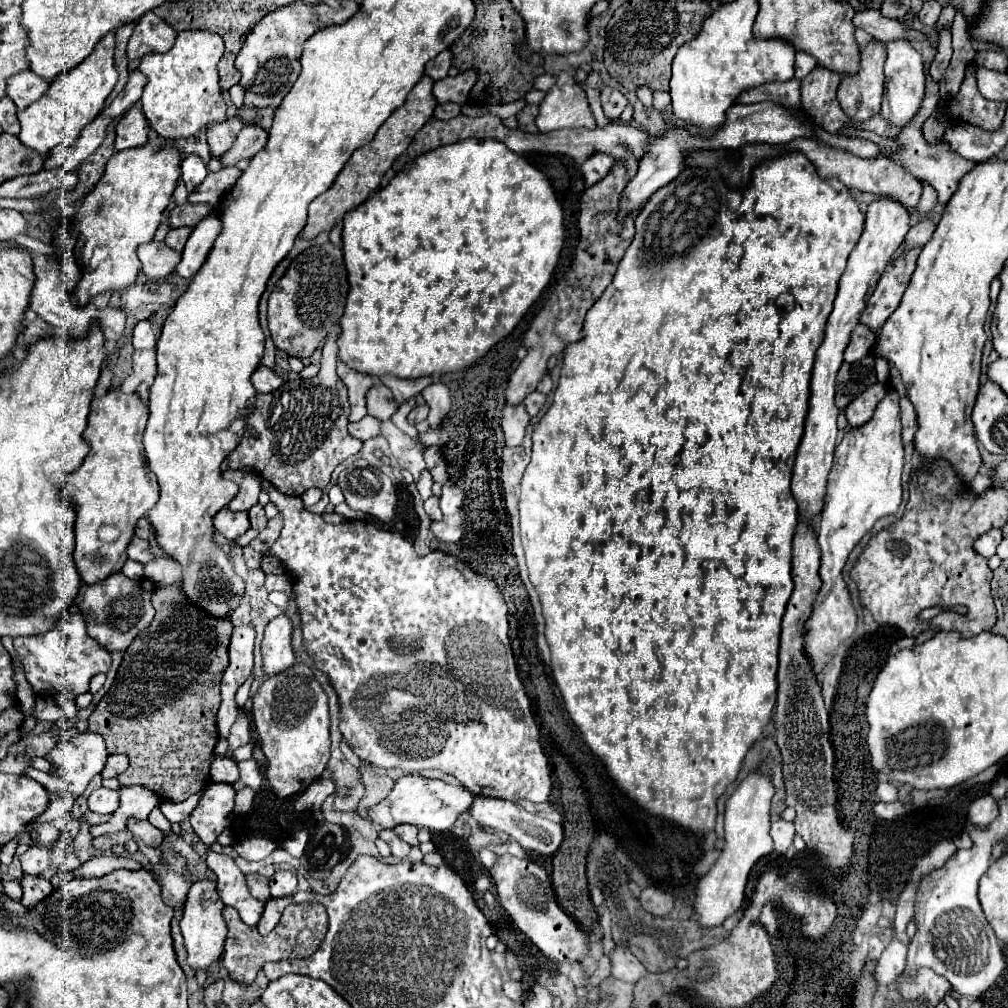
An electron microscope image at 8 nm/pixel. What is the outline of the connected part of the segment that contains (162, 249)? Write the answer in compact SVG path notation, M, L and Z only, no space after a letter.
M155 240L141 244L137 248L137 256L143 264L141 270L151 280L161 280L161 278L169 276L181 258L181 254L173 252L165 242L155 242Z

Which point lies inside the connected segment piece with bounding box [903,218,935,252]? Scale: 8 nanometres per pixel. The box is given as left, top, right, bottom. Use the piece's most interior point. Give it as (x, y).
(918, 235)

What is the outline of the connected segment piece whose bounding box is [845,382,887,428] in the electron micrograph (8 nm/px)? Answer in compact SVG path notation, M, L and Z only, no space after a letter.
M877 382L873 386L869 386L869 390L865 390L865 394L859 394L847 408L845 408L845 416L847 416L847 422L849 426L857 428L857 426L863 426L865 422L871 420L877 404L881 402L881 398L887 394L887 388L885 384Z

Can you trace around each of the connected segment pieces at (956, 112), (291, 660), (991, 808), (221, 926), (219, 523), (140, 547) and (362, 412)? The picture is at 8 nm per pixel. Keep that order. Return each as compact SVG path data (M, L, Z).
M969 66L959 94L955 98L947 100L945 108L957 120L969 122L983 130L999 130L1003 124L1003 118L1005 118L1007 104L983 98L977 90L977 84L973 78L973 68Z
M277 616L267 624L261 656L267 678L281 674L295 664L295 654L291 650L291 620L287 616Z
M991 794L977 798L969 806L969 820L977 822L977 824L989 824L997 818L997 814L999 814L999 806L997 806L997 800Z
M197 880L191 884L185 908L183 908L183 918L179 922L181 934L185 938L185 950L187 950L187 964L193 970L203 970L207 972L213 962L219 962L223 954L223 944L227 936L227 924L221 916L223 910L223 900L217 894L217 882L215 880Z
M229 508L219 510L213 518L213 524L215 524L215 530L231 542L249 530L247 512L231 512Z
M133 538L133 542L129 544L129 550L127 550L127 556L131 560L141 562L141 564L147 564L147 562L151 562L155 558L153 552L149 550L149 542L145 542L141 538Z
M343 362L337 364L337 374L349 388L349 402L351 402L351 422L361 420L367 416L367 406L365 406L365 396L369 388L373 386L373 378L369 374L357 374L355 370L349 370Z

